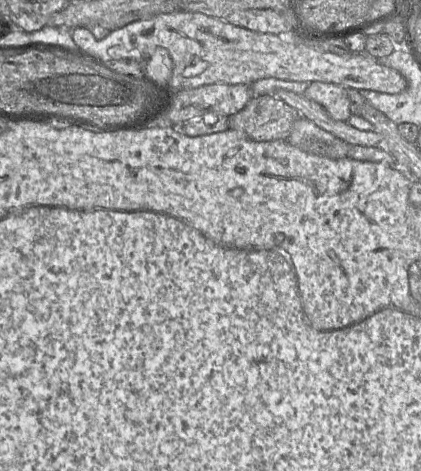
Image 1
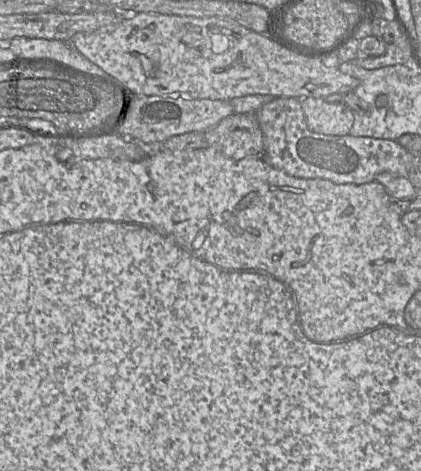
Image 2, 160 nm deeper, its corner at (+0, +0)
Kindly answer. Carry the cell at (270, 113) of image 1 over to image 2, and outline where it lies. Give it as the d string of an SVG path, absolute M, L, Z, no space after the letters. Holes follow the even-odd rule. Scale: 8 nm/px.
M255 113L232 114L205 132L207 147L213 147L225 156L240 160L261 156L264 150L263 133Z

